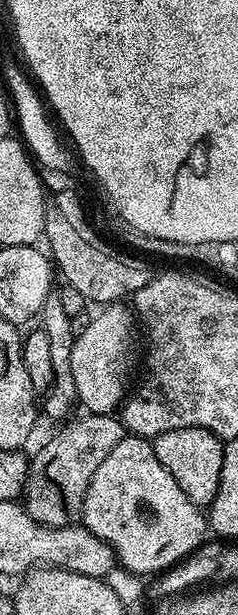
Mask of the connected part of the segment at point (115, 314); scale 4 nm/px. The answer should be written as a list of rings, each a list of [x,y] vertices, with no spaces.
[[[112,303],[105,308],[102,308],[99,313],[100,315],[96,314],[95,316],[92,316],[92,319],[89,323],[89,327],[85,329],[85,331],[76,334],[75,343],[73,347],[73,354],[72,358],[70,360],[70,367],[72,368],[73,372],[73,381],[74,381],[74,387],[75,387],[75,393],[76,393],[76,400],[80,403],[80,406],[88,413],[97,413],[97,414],[105,414],[105,413],[111,413],[115,410],[118,410],[120,408],[121,402],[124,400],[125,394],[128,392],[127,389],[127,356],[131,353],[131,321],[133,325],[133,317],[130,312],[127,313],[125,310],[123,310],[124,306],[119,303]]]

